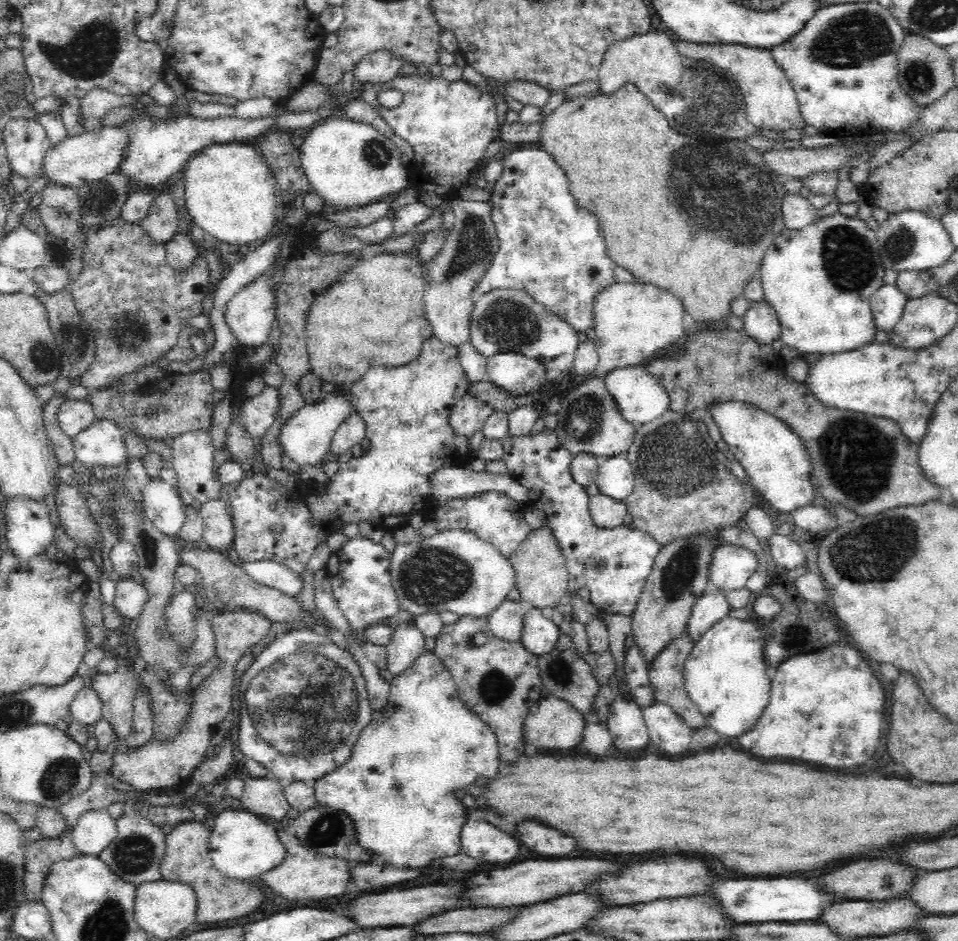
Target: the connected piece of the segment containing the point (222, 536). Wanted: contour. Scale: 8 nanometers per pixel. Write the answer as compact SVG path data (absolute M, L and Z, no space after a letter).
M214 499L203 502L199 508L203 518L202 544L204 547L216 548L220 552L229 550L235 540L235 530L226 502Z

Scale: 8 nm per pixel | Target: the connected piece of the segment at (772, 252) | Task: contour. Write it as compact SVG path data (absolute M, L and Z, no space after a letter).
M837 211L835 214L820 218L820 220L816 219L801 230L786 229L772 242L772 245L762 258L758 276L760 276L760 282L762 283L764 299L777 313L779 325L781 326L779 339L782 340L785 345L792 346L800 355L805 352L806 354L829 355L838 352L848 352L848 350L853 351L873 342L877 328L871 312L870 298L872 298L871 296L874 294L874 291L877 291L879 287L885 284L882 278L884 278L884 271L886 269L881 259L877 241L877 232L872 231L865 220L859 219L858 216L844 216Z

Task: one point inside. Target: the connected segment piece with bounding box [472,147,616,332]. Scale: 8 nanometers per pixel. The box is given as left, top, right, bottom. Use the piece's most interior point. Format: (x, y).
(550, 248)

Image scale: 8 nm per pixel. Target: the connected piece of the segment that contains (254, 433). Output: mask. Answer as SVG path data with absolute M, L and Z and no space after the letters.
M266 386L260 394L248 398L242 404L240 412L240 423L250 433L250 437L260 438L274 424L276 410L280 404L280 393L278 389Z

